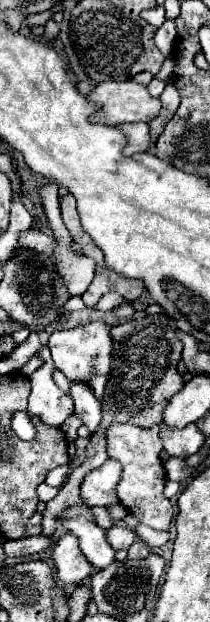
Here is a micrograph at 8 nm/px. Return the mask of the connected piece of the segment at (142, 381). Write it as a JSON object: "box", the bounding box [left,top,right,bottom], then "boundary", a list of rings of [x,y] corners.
{"box":[41,314,185,536],"boundary":[[[139,314],[131,318],[125,324],[111,328],[113,336],[113,368],[109,372],[107,390],[101,398],[102,420],[97,432],[91,434],[87,450],[85,450],[85,462],[71,472],[59,494],[47,502],[47,508],[43,512],[41,520],[41,536],[53,536],[59,526],[59,514],[67,510],[73,504],[83,504],[79,498],[79,486],[91,470],[99,468],[108,459],[106,453],[106,430],[111,423],[129,422],[141,428],[149,428],[153,424],[161,424],[163,408],[167,406],[169,398],[177,394],[185,380],[177,372],[177,364],[181,360],[183,344],[177,338],[175,330],[169,326],[169,318],[165,314]]]}

